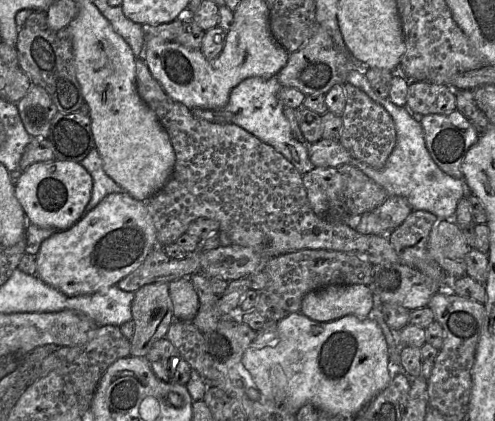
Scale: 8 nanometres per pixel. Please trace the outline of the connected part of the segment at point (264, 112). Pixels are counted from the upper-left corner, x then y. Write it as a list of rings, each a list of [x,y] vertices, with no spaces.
[[[277,76],[265,79],[250,77],[240,82],[230,93],[225,107],[218,110],[201,108],[191,109],[192,114],[199,119],[214,123],[235,124],[256,136],[264,143],[272,146],[282,154],[301,174],[310,172],[315,166],[309,158],[308,143],[299,142],[293,135],[289,121],[284,115],[284,106],[279,99],[279,92],[283,86]]]

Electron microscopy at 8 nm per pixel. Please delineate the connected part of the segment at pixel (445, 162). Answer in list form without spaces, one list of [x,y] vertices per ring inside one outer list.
[[[455,110],[449,115],[426,115],[420,124],[435,164],[449,176],[463,179],[462,163],[468,150],[479,140],[471,121]]]

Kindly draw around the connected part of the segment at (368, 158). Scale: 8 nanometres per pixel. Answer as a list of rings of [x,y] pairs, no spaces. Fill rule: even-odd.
[[[348,83],[343,86],[346,104],[341,115],[342,133],[339,141],[354,159],[380,169],[385,165],[397,142],[393,119],[381,105],[371,100],[361,89]]]

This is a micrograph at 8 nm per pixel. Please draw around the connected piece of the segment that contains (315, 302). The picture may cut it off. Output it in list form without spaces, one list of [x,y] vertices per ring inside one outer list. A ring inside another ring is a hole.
[[[329,285],[307,293],[301,313],[318,322],[330,322],[353,315],[360,320],[369,317],[373,293],[366,285]]]

